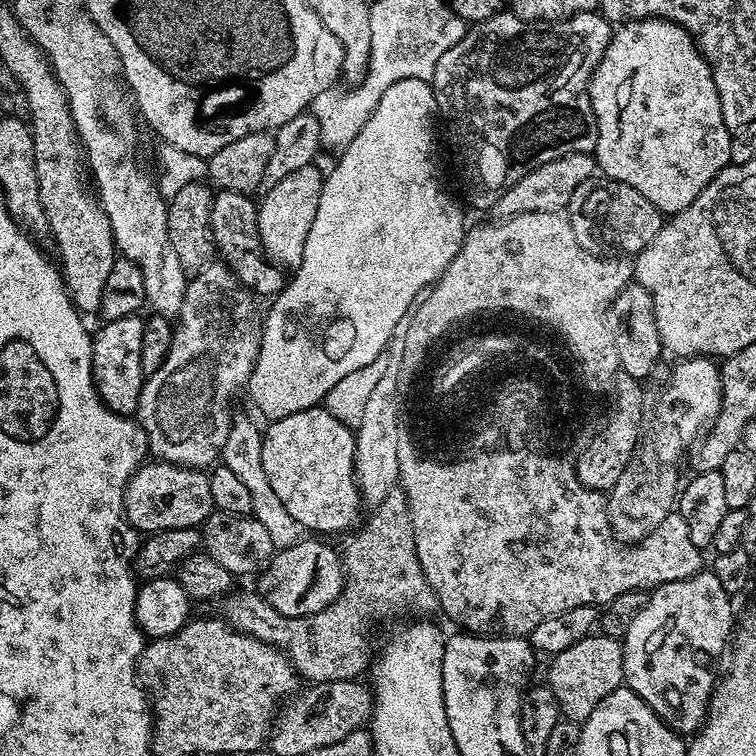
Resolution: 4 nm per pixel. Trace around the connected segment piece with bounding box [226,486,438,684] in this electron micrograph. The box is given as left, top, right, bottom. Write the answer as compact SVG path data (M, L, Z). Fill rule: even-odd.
M397 486L382 498L382 502L371 509L372 517L364 524L364 529L342 548L344 561L344 589L340 597L326 610L309 616L283 616L268 604L265 597L252 592L233 591L227 597L228 616L226 623L246 636L253 636L262 642L283 652L291 659L297 673L305 681L312 684L325 684L339 680L354 680L364 675L370 668L368 656L368 631L375 620L384 620L388 615L396 616L399 612L420 612L421 617L428 618L437 611L436 595L422 574L422 566L418 562L418 550L414 546L414 522L410 518L410 506L404 489Z

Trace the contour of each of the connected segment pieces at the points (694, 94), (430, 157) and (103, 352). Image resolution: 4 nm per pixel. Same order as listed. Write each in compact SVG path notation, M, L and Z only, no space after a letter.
M659 18L625 19L613 31L604 57L597 62L588 93L598 130L594 153L597 169L609 180L634 186L638 194L654 202L659 212L675 214L686 210L704 187L728 167L732 133L722 118L718 86L714 86L712 68L704 59L704 53L681 24Z
M406 78L402 82L394 82L394 86L390 86L390 90L382 94L378 106L370 114L370 122L362 126L358 138L350 142L348 149L339 153L337 160L340 161L333 166L332 173L329 171L325 175L322 194L318 198L318 214L314 214L314 226L310 226L310 234L306 234L306 250L302 250L302 262L291 273L284 289L269 303L272 305L269 306L268 312L266 308L260 333L260 353L248 379L246 396L248 395L256 403L256 408L262 415L268 416L269 421L281 420L290 414L298 414L307 408L317 407L326 400L330 390L333 390L342 378L353 373L354 370L370 365L370 362L374 362L379 355L384 354L388 343L392 340L392 335L396 333L398 322L406 319L421 293L439 280L446 266L450 266L450 262L464 244L466 235L464 216L460 213L459 206L452 201L451 194L444 189L444 184L436 173L436 156L432 153L436 132L432 129L432 119L435 121L437 116L436 95L432 93L432 85L429 81Z
M139 315L123 316L117 320L101 323L101 328L95 329L92 336L92 373L96 379L96 389L104 405L119 416L131 417L140 401L140 392L144 389L145 374L142 370L142 336L145 321Z

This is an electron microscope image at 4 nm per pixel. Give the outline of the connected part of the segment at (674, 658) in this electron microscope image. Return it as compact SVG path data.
M701 570L690 578L678 582L659 584L647 593L642 610L630 622L630 630L622 638L624 646L624 684L646 702L651 708L681 734L695 734L704 725L708 716L708 703L712 701L713 691L718 683L716 663L720 655L725 655L734 635L734 616L732 620L733 597L722 590L718 578L711 570Z

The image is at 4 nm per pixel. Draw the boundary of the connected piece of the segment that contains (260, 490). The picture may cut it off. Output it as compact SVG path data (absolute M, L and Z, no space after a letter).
M233 419L232 429L226 438L226 446L220 451L220 460L240 481L246 485L252 503L252 515L270 534L273 549L289 548L299 544L302 529L294 517L287 512L286 506L278 498L278 493L270 487L270 478L266 478L266 469L262 466L262 428L252 420Z

